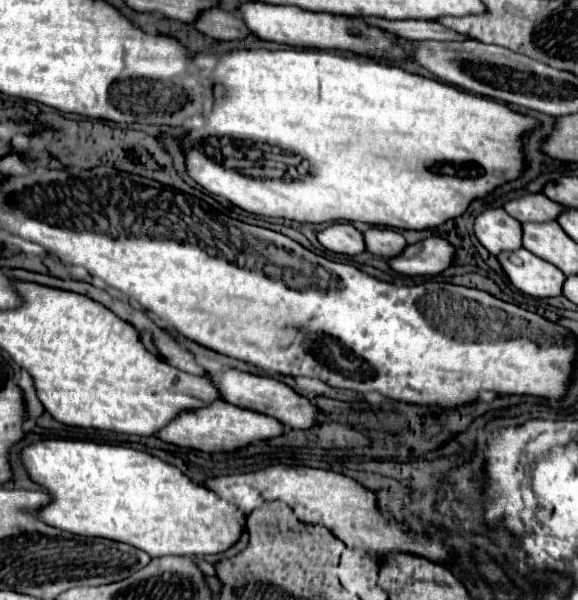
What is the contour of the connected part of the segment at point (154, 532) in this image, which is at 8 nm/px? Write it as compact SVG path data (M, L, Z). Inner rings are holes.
M43 439L43 441L35 441L27 447L23 447L21 455L21 465L25 467L27 475L31 477L33 483L41 485L51 501L39 509L33 511L33 517L51 525L51 527L57 527L57 529L63 529L63 531L69 531L69 533L77 533L77 535L85 535L85 537L105 537L105 539L113 539L113 541L119 541L119 543L127 543L131 547L137 547L145 553L149 553L149 557L163 557L163 555L213 555L213 553L221 553L225 551L227 547L231 547L239 535L241 535L241 529L245 527L245 515L235 507L235 505L229 505L227 501L221 501L215 493L209 493L203 485L195 485L189 481L189 477L185 477L177 467L149 455L149 453L143 453L143 451L135 451L135 449L129 449L129 447L117 447L117 445L105 445L105 443L95 443L95 441L69 441L69 439Z

